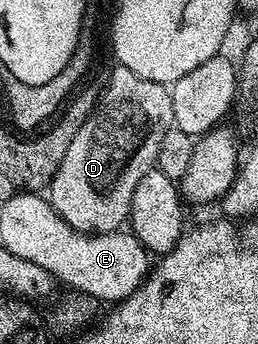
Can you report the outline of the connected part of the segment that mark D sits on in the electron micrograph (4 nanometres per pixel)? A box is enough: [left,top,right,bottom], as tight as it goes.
[50,64,174,234]

